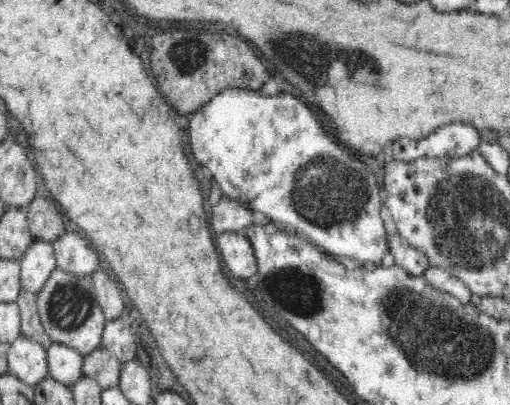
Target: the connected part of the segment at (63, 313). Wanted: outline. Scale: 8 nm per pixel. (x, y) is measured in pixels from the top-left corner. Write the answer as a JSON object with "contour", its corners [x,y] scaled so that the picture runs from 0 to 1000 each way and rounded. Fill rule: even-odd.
{"contour":[[[110,659],[73,723],[76,780],[100,842],[145,859],[163,879],[196,857],[210,793],[196,751],[184,738],[182,711],[176,679],[139,677]]]}

